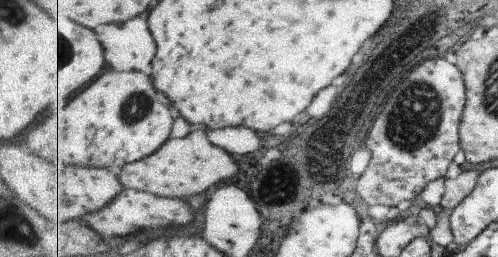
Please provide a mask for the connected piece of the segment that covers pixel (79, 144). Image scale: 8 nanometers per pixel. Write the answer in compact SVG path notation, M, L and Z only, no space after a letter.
M104 72L85 90L80 91L65 109L53 107L31 126L25 146L34 155L48 163L66 163L79 167L123 168L158 152L172 138L175 116L167 104L161 102L153 80L143 72Z

